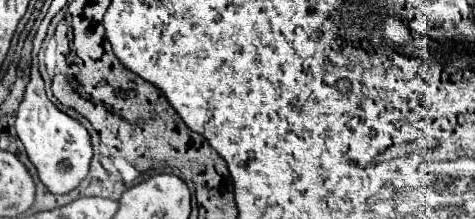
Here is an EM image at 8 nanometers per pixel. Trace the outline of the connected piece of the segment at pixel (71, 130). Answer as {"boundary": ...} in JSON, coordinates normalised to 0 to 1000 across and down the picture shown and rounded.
{"boundary":[[[93,132],[80,151],[76,169],[76,205],[67,233],[67,324],[63,324],[63,379],[55,397],[51,452],[38,489],[34,516],[34,598],[42,644],[55,671],[59,726],[67,735],[67,753],[80,772],[80,808],[84,826],[109,872],[109,881],[143,881],[152,863],[160,863],[168,845],[168,826],[185,799],[189,772],[189,726],[194,726],[194,635],[189,607],[181,598],[181,580],[160,553],[156,534],[131,516],[101,443],[93,416],[93,370],[80,333],[80,215],[93,178]]]}

